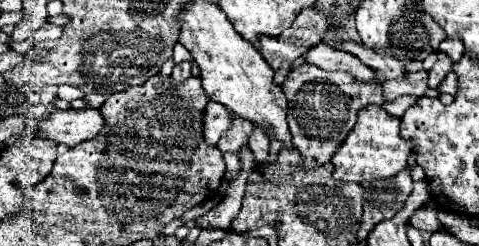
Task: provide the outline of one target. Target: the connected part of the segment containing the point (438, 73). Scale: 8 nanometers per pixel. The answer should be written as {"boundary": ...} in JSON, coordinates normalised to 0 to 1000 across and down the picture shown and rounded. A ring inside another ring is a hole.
{"boundary":[[[916,203],[912,211],[912,252],[908,252],[904,285],[896,293],[896,358],[912,358],[921,341],[929,301],[942,285],[942,260],[946,260],[942,236]]]}

